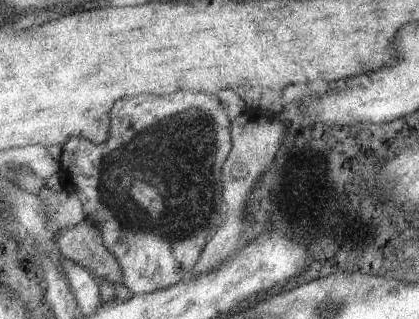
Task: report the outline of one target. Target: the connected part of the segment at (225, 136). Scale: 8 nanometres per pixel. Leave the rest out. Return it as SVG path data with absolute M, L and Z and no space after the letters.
M177 92L169 96L135 96L135 98L123 98L117 100L117 104L111 110L111 126L109 126L109 137L103 144L93 144L85 140L83 136L71 137L63 146L59 161L59 175L62 188L75 192L79 200L83 202L83 210L89 221L93 221L100 229L102 241L107 250L119 260L121 272L123 272L123 285L134 295L155 292L170 286L179 284L193 272L199 255L206 245L207 236L219 226L219 212L223 202L223 182L221 182L221 168L227 160L232 149L232 138L230 132L230 119L223 108L223 104L217 102L215 96L209 94L193 94L193 92Z

